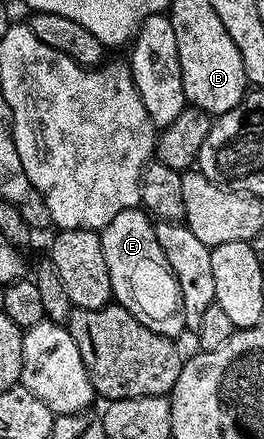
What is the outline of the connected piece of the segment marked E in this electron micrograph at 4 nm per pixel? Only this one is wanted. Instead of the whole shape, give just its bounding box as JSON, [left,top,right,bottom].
[100,207,186,338]

